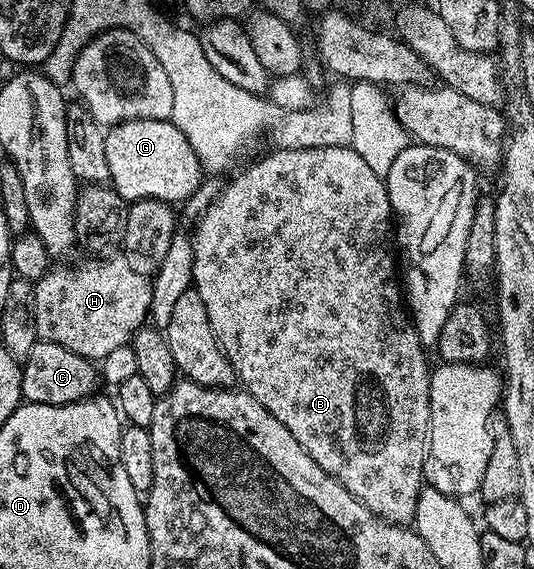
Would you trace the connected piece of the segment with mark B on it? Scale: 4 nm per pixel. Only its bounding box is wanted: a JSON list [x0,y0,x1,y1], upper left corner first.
[191,146,431,525]

